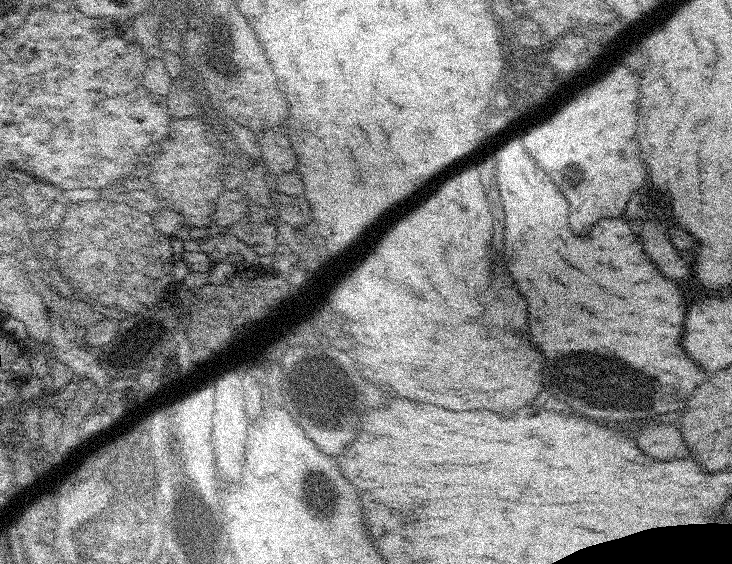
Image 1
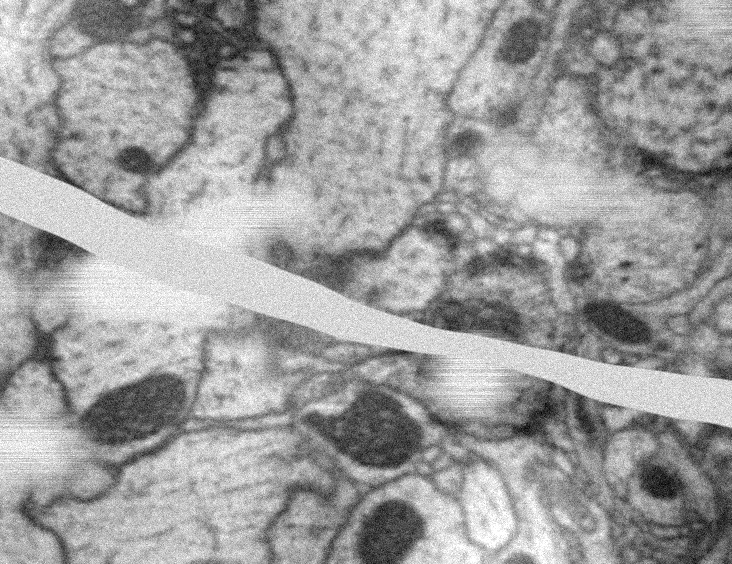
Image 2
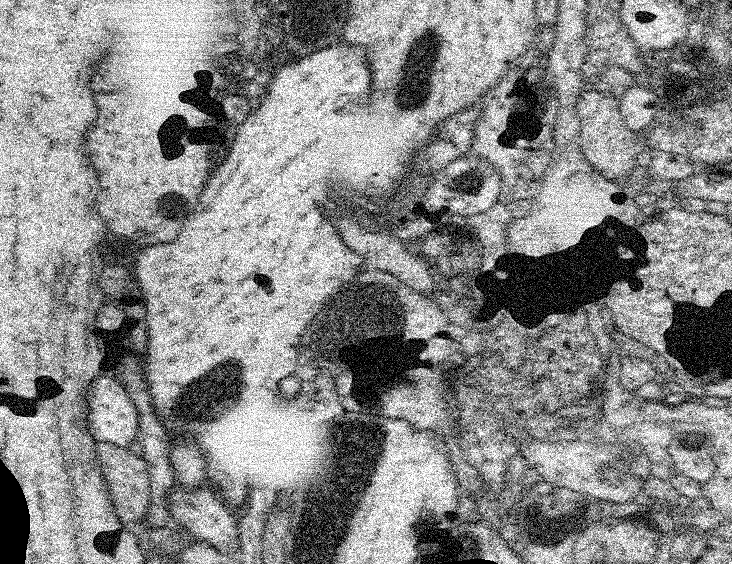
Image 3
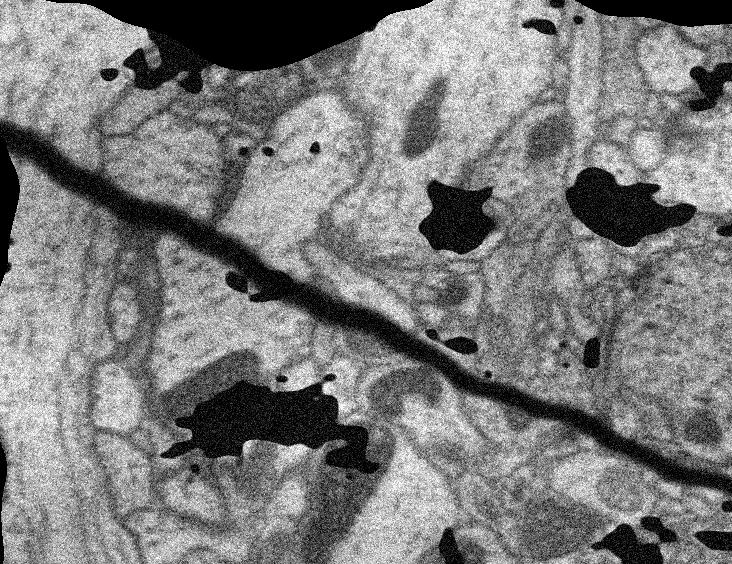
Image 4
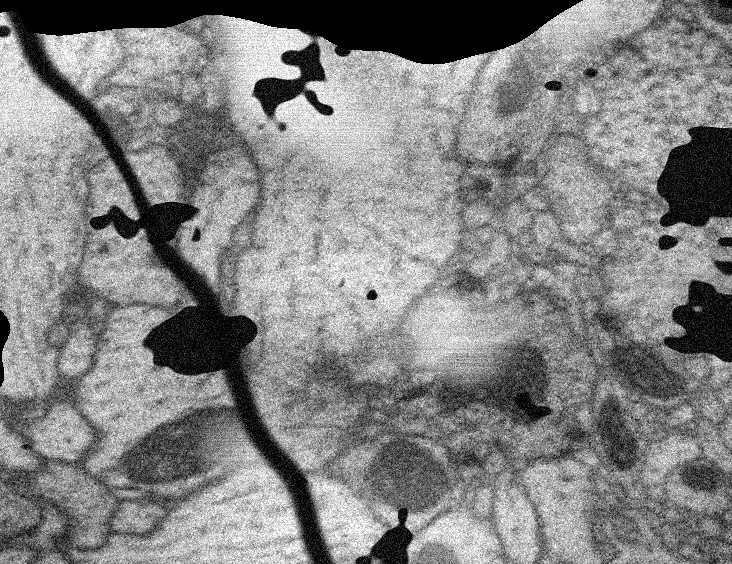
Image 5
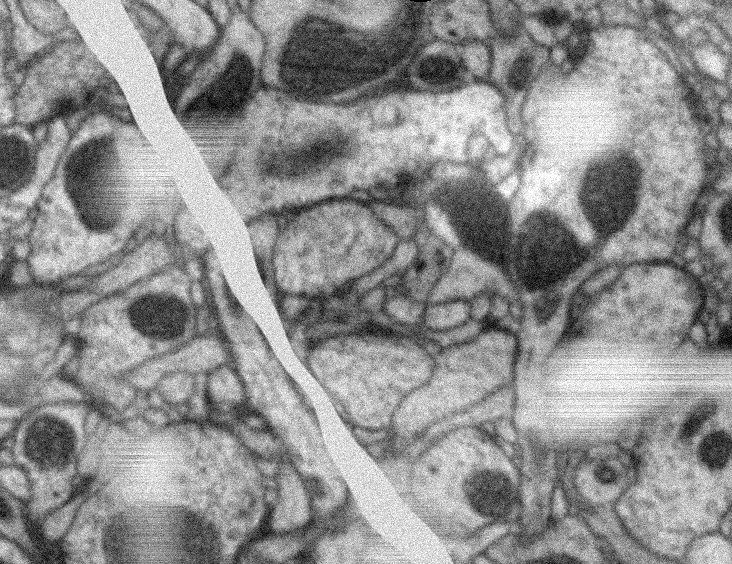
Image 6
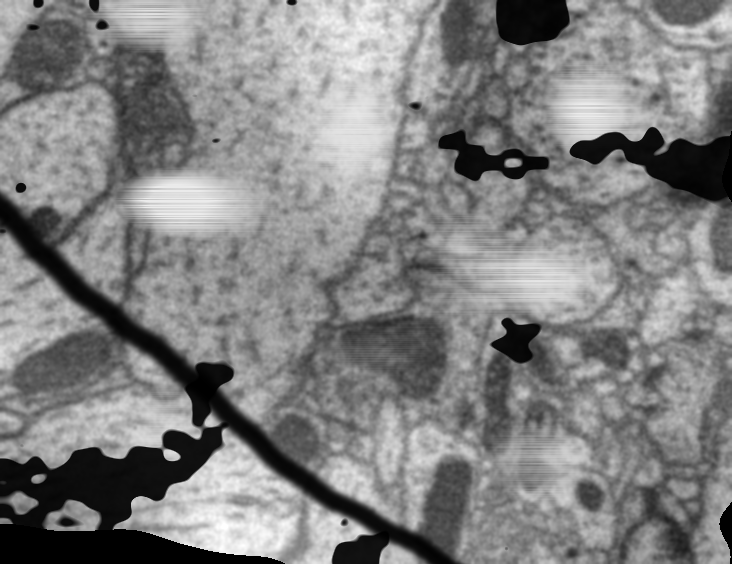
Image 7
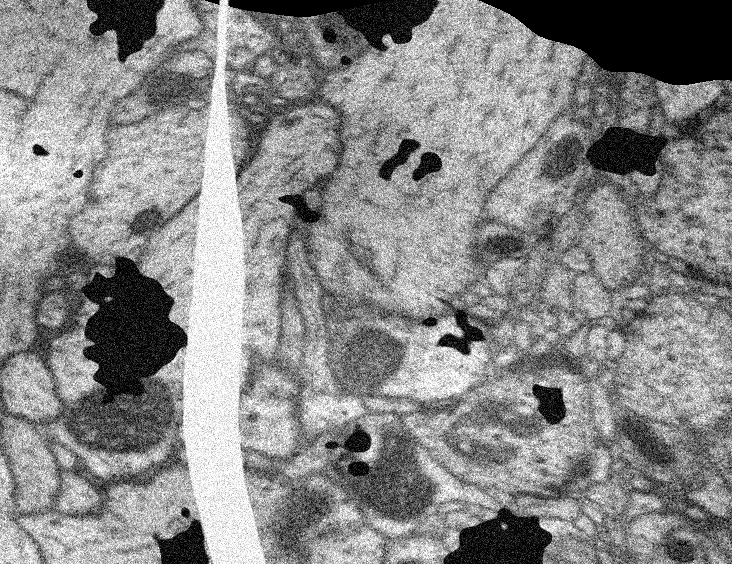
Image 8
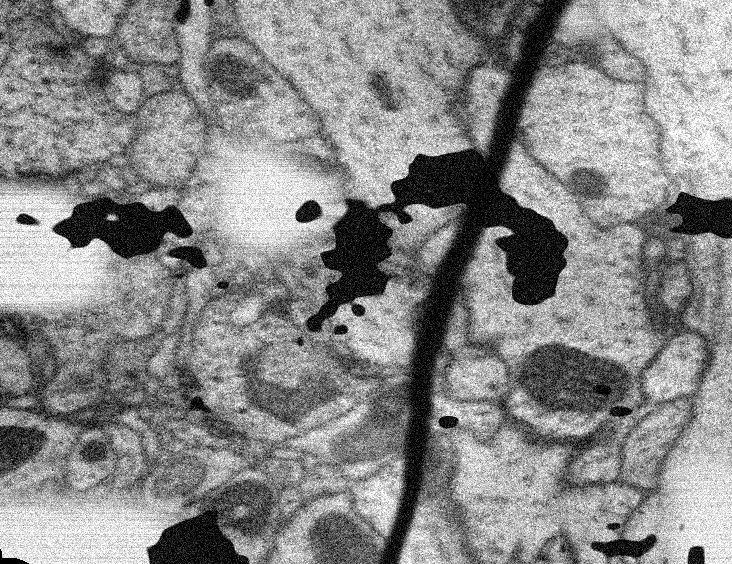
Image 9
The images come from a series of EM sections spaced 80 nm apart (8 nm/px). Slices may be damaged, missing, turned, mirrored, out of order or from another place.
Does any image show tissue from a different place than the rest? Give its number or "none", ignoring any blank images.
6

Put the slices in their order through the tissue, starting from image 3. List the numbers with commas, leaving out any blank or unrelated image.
3, 4, 9, 8, 2, 5, 1, 7

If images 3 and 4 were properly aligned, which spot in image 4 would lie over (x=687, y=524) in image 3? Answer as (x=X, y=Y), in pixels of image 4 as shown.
(x=692, y=544)

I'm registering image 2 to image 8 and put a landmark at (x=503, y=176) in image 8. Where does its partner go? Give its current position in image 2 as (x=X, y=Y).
(x=456, y=75)

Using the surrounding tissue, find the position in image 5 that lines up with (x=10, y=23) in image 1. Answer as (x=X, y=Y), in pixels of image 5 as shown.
(x=718, y=30)

